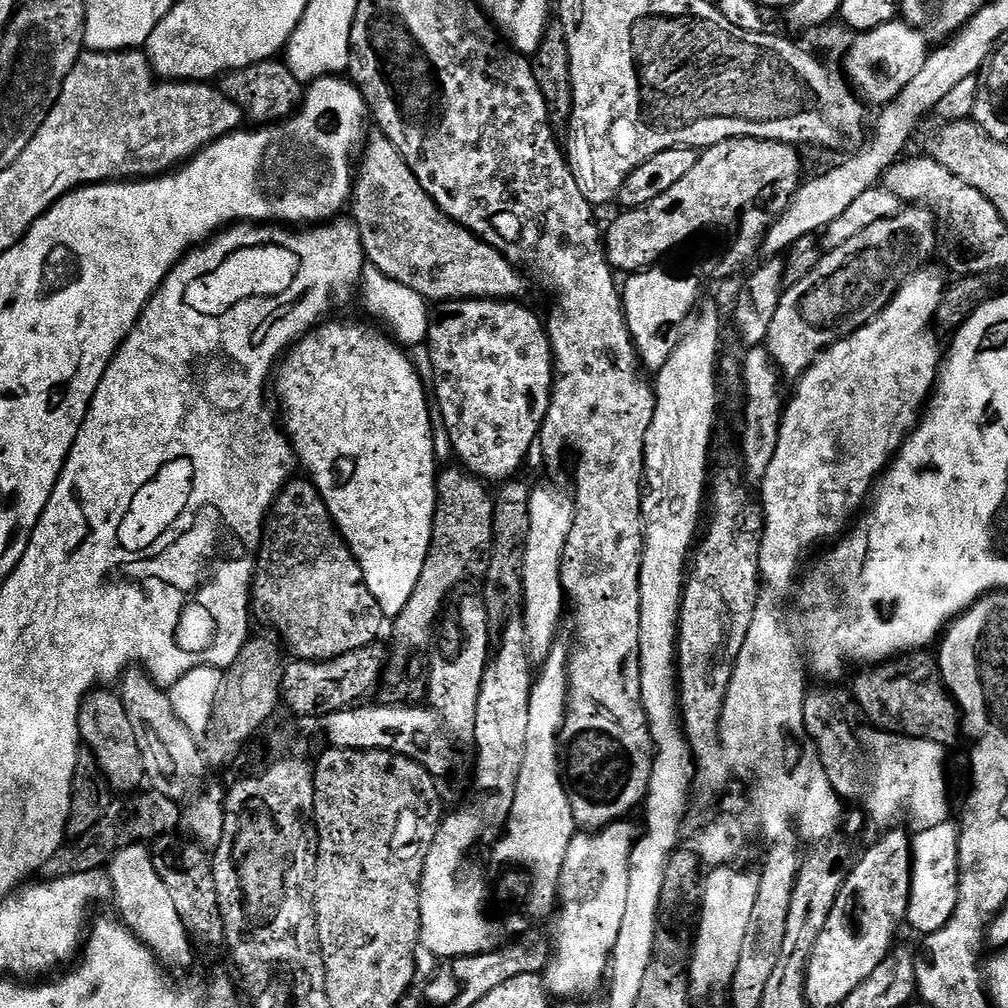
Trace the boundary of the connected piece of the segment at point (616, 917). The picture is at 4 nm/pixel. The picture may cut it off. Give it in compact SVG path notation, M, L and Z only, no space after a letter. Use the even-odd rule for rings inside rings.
M626 820L616 821L593 834L575 835L567 850L566 860L560 867L556 940L554 939L552 957L543 973L549 995L555 999L594 994L605 983L628 899L631 852L636 841L636 830L628 823Z

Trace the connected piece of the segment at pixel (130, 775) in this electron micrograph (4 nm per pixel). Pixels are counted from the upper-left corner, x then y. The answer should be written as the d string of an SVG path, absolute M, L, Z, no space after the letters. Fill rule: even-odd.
M93 690L85 696L80 708L80 738L83 747L96 756L101 774L113 793L136 792L146 784L142 752L138 750L126 706L115 691Z

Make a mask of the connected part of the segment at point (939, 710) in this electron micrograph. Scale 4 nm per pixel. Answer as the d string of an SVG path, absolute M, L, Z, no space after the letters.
M888 662L875 667L856 686L856 700L860 708L876 723L880 730L891 730L897 734L913 736L919 740L927 740L936 746L948 746L948 743L962 732L962 713L952 698L951 692L944 687L940 679L940 670L935 663L916 664L913 668L904 668L900 662Z

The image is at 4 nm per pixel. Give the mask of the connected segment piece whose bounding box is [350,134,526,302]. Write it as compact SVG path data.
M383 134L369 135L362 149L362 155L358 160L358 171L355 173L354 183L352 185L350 216L351 219L356 221L356 225L358 226L358 234L360 235L360 241L364 247L364 254L367 261L371 265L379 268L382 273L388 275L395 280L395 282L417 291L418 294L424 296L424 299L428 302L443 302L445 300L516 300L517 298L523 297L520 295L524 292L524 284L526 285L525 277L516 271L516 267L514 267L498 249L490 247L485 240L474 235L469 228L463 228L461 224L457 224L456 221L451 220L451 218L429 198L426 194L426 190L422 190L418 178L414 178L410 166L406 166L406 162L402 158L400 151L396 149Z

